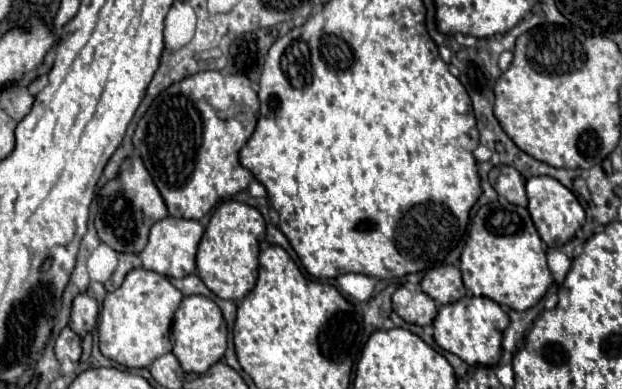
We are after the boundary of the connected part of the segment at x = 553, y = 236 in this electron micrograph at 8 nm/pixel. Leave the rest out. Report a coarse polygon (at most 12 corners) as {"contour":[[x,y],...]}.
{"contour":[[551,176],[529,178],[529,214],[549,248],[585,222],[575,194]]}

